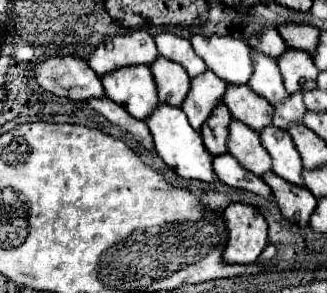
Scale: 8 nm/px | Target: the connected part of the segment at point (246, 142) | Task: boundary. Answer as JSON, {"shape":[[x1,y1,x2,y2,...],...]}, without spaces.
{"shape":[[240,121,230,123,230,137,228,137,228,153,248,171,258,177,264,177,272,171,272,159,268,151,260,143,260,135,246,127]]}

